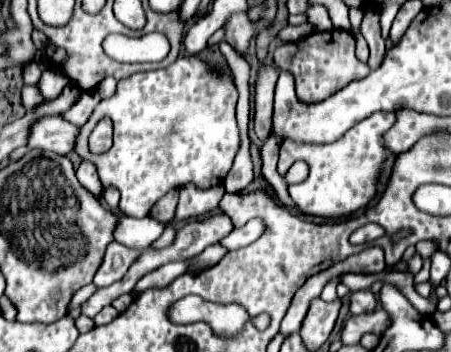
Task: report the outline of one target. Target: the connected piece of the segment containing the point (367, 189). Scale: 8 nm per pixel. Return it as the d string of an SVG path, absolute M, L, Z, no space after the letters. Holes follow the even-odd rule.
M379 111L359 121L357 125L353 125L353 129L345 133L339 141L333 141L327 145L301 145L297 149L297 143L283 141L281 151L285 153L285 157L279 159L279 165L277 165L279 175L285 175L295 161L305 161L309 165L309 177L303 183L287 187L293 203L303 213L319 215L327 219L339 219L361 207L367 207L369 201L377 195L379 167L391 155L383 147L381 137L393 123L395 123L395 113ZM297 151L299 155L295 155Z

